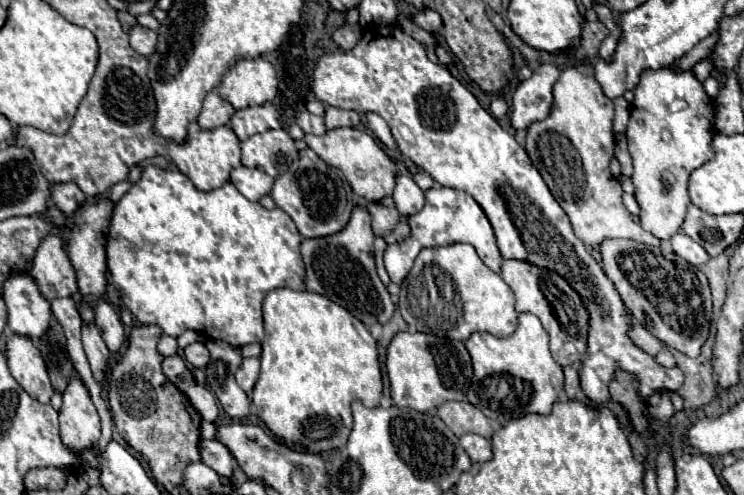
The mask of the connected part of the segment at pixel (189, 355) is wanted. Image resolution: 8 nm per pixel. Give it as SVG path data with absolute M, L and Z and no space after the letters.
M192 343L184 349L184 355L186 359L194 365L194 367L206 367L208 361L210 361L210 353L208 349L202 345L202 343Z

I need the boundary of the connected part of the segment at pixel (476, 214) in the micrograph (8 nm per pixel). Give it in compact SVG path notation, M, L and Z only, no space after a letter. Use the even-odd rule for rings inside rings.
M432 187L426 191L424 209L416 215L410 215L408 223L412 227L410 239L404 243L398 243L398 245L388 245L388 249L384 253L384 265L386 265L386 271L392 279L392 283L400 285L404 281L404 277L410 273L412 263L418 257L420 249L442 247L442 245L450 245L450 243L472 245L476 249L476 253L480 255L480 259L484 261L484 265L488 265L492 271L500 273L502 255L496 245L494 229L492 229L488 217L484 215L482 207L468 193L458 191L458 189L450 189L450 187ZM394 247L396 247L396 251L394 251Z

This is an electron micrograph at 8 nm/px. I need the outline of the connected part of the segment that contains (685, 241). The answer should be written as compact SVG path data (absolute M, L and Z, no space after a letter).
M676 233L670 239L670 245L672 245L672 249L674 249L676 255L680 255L682 259L686 259L694 267L700 267L700 265L704 265L710 259L710 255L704 251L704 247L700 247L696 241L692 241L684 233Z

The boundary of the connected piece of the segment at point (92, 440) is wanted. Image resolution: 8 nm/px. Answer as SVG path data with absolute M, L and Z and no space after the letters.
M72 379L64 391L60 409L60 437L74 453L92 449L100 439L100 417L82 381Z

